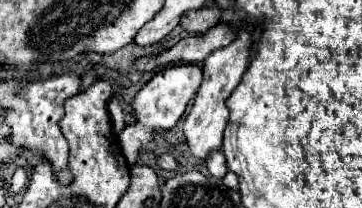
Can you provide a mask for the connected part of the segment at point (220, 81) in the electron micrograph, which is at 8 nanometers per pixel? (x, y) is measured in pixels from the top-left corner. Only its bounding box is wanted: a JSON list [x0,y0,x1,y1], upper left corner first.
[183,25,253,161]

